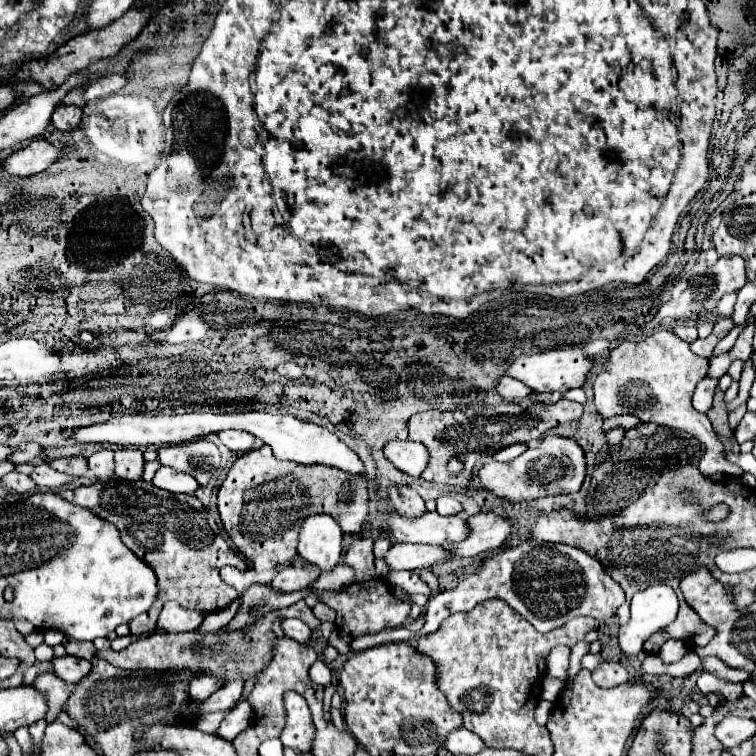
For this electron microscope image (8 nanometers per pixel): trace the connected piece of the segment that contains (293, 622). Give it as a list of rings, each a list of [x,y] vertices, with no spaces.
[[[287,618],[287,620],[283,620],[283,622],[281,622],[281,628],[283,628],[283,632],[285,632],[289,638],[293,638],[293,640],[297,640],[297,642],[307,642],[309,636],[311,636],[309,626],[307,626],[305,622],[297,620],[297,618]]]

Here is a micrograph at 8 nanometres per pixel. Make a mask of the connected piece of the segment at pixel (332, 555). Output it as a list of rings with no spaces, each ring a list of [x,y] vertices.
[[[309,516],[299,530],[297,552],[319,570],[331,572],[341,558],[341,538],[343,532],[331,516]]]

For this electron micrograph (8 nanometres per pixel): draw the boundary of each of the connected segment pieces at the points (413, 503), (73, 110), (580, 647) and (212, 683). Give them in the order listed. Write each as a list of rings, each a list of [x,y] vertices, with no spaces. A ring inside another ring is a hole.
[[[391,486],[387,492],[389,492],[391,506],[399,516],[419,518],[427,512],[425,500],[413,488],[409,488],[409,486]]]
[[[59,104],[55,110],[53,110],[53,116],[51,116],[51,124],[61,130],[61,132],[71,132],[79,126],[81,122],[81,108],[77,106],[67,106],[67,104]]]
[[[577,642],[571,648],[571,666],[569,666],[569,678],[577,676],[581,670],[581,658],[589,652],[589,642]]]
[[[195,674],[195,678],[191,678],[191,686],[189,686],[189,692],[191,692],[191,698],[193,700],[207,700],[213,692],[217,692],[221,688],[221,684],[213,678],[213,676],[203,676],[203,674]]]

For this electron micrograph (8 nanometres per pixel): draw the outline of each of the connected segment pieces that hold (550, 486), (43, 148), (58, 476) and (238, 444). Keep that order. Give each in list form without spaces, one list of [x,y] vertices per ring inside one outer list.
[[[545,436],[539,446],[527,448],[521,456],[517,456],[513,462],[489,462],[479,468],[477,472],[481,488],[489,490],[497,498],[503,498],[507,502],[523,502],[523,500],[535,500],[543,496],[555,496],[555,494],[569,494],[577,492],[585,478],[585,454],[581,446],[569,438],[559,436]]]
[[[33,140],[29,146],[13,152],[5,162],[3,170],[13,178],[27,178],[43,172],[63,154],[61,148],[49,144],[47,140]]]
[[[49,464],[35,466],[35,470],[31,472],[31,478],[39,488],[59,488],[59,486],[73,480],[71,476],[65,476],[65,474],[57,472],[57,470],[53,470]]]
[[[223,430],[217,436],[231,452],[237,452],[237,454],[245,454],[255,446],[255,436],[243,430]]]

